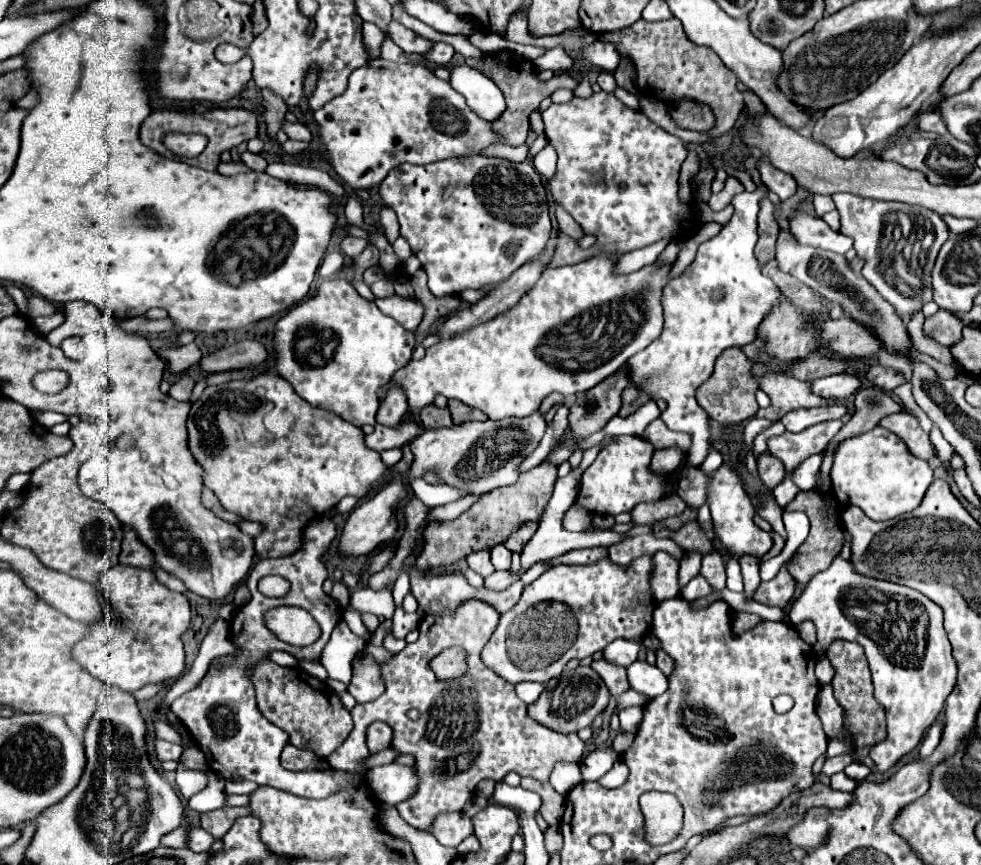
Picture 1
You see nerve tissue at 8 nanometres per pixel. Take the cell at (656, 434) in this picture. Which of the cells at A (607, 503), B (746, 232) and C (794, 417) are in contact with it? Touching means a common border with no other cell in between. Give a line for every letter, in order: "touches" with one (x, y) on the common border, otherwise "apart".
A: touches (649, 442)
B: touches (677, 430)
C: apart

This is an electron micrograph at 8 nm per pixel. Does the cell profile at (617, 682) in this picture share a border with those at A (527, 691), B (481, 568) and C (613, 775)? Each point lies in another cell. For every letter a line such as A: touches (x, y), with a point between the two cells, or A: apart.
A: apart
B: apart
C: apart

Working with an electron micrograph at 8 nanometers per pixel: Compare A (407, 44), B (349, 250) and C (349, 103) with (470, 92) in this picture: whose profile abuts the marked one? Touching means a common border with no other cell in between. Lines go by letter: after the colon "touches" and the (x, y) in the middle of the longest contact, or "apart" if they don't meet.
A: apart
B: apart
C: touches (468, 105)

